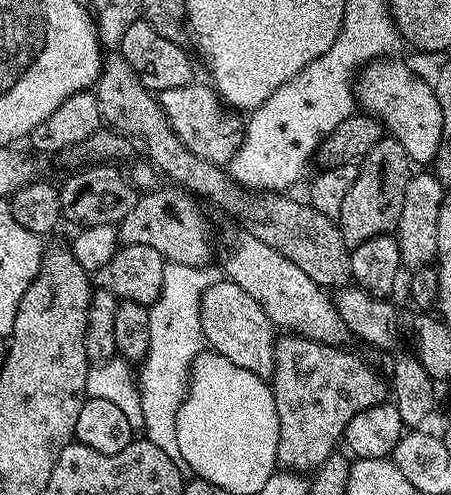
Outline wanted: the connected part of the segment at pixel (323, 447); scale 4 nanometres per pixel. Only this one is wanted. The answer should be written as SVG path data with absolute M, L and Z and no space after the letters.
M295 334L281 336L276 340L276 371L270 380L280 427L276 462L293 474L308 474L334 455L354 414L389 399L390 384L362 357L347 352L347 347L320 344Z

